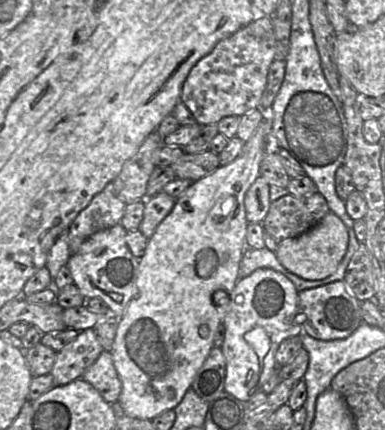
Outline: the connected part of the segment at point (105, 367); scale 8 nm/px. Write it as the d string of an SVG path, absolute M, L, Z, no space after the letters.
M103 350L97 360L84 371L81 378L90 383L108 403L118 401L122 383L110 352Z

